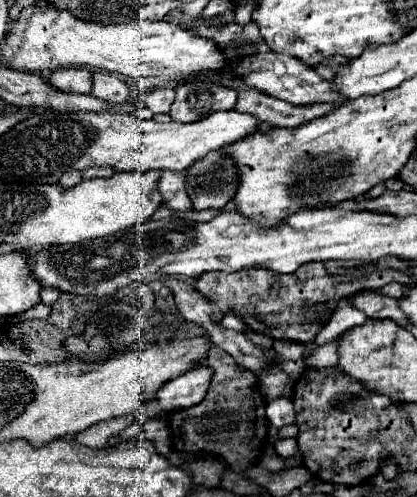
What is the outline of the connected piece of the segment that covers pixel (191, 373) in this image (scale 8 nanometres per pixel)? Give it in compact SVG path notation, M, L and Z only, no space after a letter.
M193 366L179 378L173 378L157 392L159 404L165 412L175 412L179 408L191 408L203 400L207 388L213 380L213 370L209 366Z

